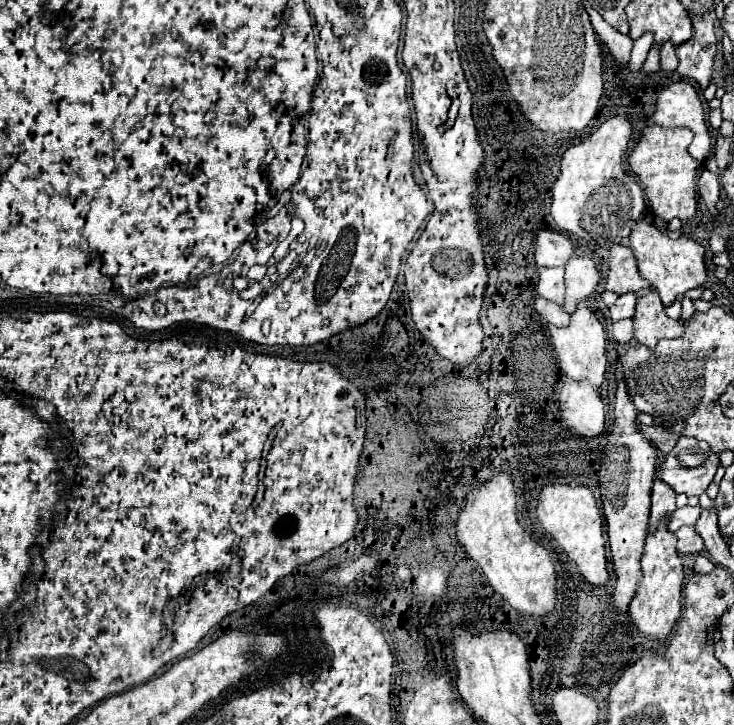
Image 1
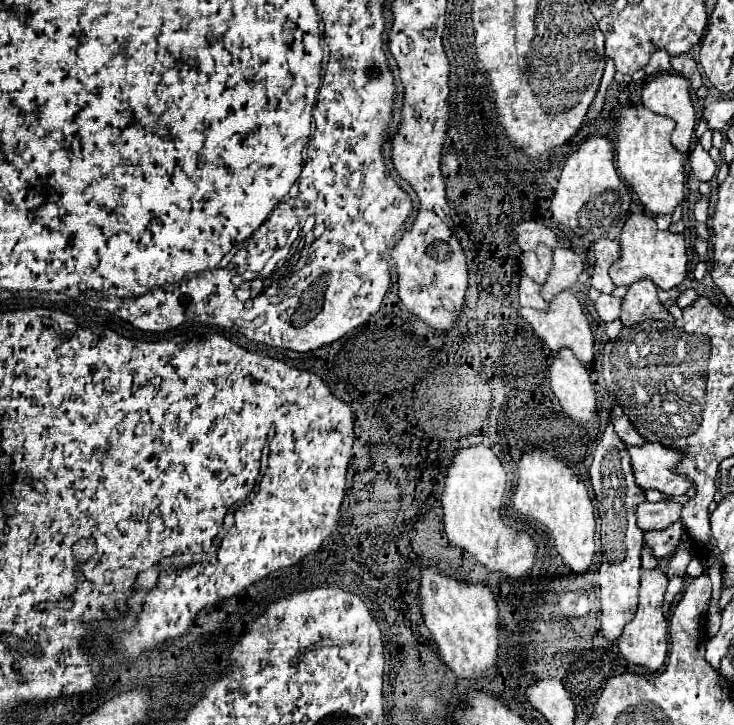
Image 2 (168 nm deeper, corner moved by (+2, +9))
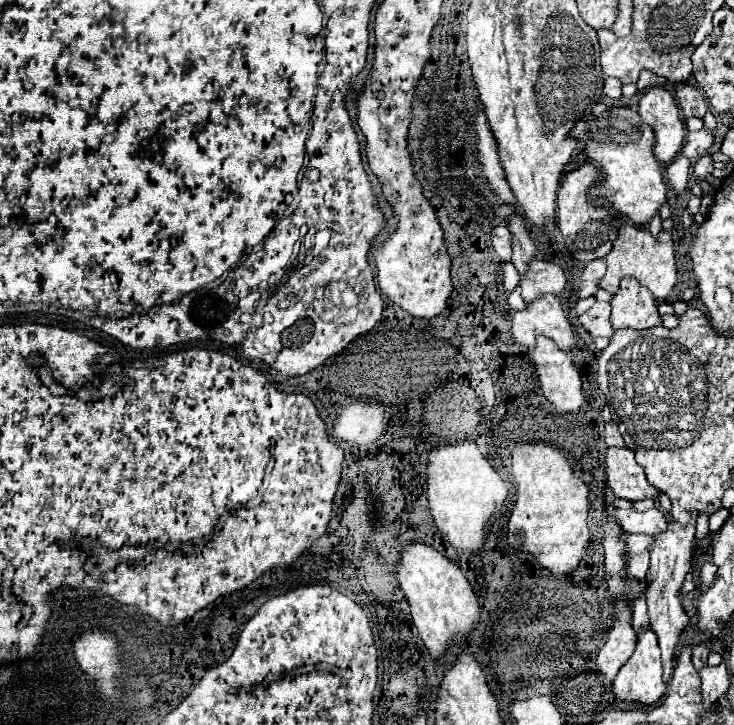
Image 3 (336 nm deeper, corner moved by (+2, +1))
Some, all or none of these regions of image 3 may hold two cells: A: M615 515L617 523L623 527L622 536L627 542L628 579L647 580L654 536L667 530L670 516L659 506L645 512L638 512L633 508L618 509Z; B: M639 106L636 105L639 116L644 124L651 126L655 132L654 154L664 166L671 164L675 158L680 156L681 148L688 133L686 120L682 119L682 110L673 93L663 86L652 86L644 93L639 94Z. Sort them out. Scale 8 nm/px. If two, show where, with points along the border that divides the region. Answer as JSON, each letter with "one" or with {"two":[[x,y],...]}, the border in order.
{"A":{"two":[[624,533],[644,533],[653,537]]},"B":"one"}

